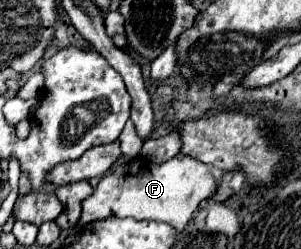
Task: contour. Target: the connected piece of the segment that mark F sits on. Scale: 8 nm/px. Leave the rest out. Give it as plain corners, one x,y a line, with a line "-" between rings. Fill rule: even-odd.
178,153
164,163
150,163
144,157
136,157
124,165
116,165
114,171
100,179
94,193
82,203
82,217
78,225
88,225
106,217
132,217
140,221
162,221
172,225
176,231
182,231
200,203
212,197
216,189
216,177
212,175
210,167
198,159

